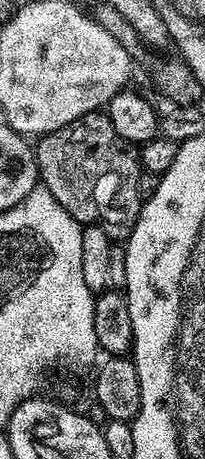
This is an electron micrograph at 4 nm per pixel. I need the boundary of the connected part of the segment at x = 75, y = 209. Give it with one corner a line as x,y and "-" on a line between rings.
107,113
78,116
78,120
43,135
37,142
34,149
39,181
77,222
99,223
103,214
119,204
123,194
137,197
136,181
142,172
137,147
114,132

